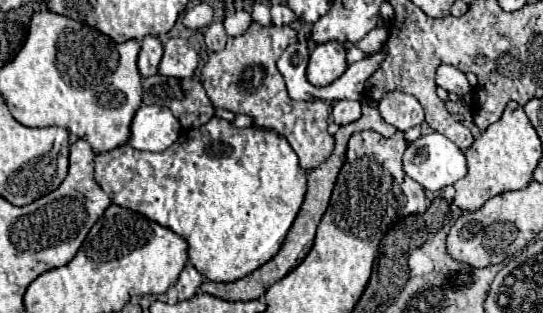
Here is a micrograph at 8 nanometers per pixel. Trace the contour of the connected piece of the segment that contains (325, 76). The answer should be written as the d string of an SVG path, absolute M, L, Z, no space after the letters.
M324 42L312 50L306 76L308 82L314 86L328 86L336 78L340 78L346 68L346 50L342 48L342 44Z

